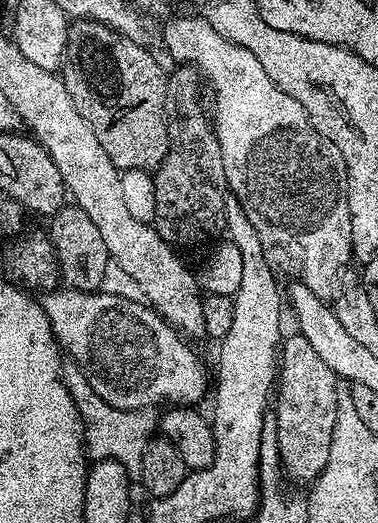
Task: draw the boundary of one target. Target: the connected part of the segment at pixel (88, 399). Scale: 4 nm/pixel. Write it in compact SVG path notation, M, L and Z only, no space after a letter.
M72 360L62 365L61 379L67 392L71 392L75 408L79 408L79 416L85 425L85 448L88 457L93 460L110 458L123 464L126 475L140 475L141 453L145 451L145 445L154 437L159 426L158 411L151 406L145 406L142 410L120 410L107 404L107 400L103 400L103 396L99 396L99 392L91 388L85 373Z

